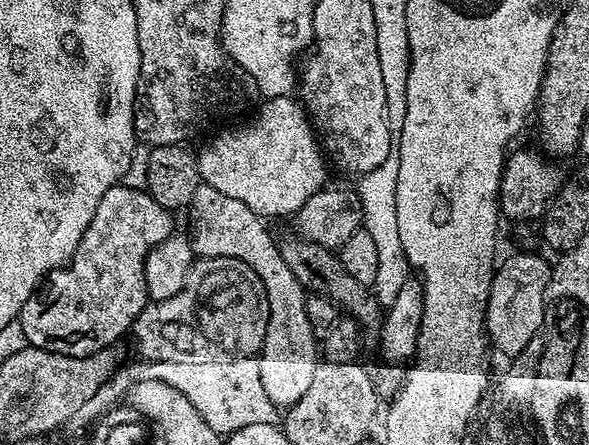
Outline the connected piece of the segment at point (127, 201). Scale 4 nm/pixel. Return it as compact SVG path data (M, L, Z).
M119 182L114 185L112 190L108 190L108 194L104 194L104 198L100 198L100 206L96 206L96 214L92 214L92 222L88 222L88 230L84 230L84 236L80 238L72 259L65 266L55 268L53 272L49 272L45 280L34 289L33 294L28 298L28 302L24 302L21 312L18 313L17 321L22 324L27 345L31 348L48 350L65 356L91 356L97 352L107 351L111 346L114 346L110 344L116 343L125 332L127 335L133 329L136 318L146 309L148 303L146 283L144 282L146 255L160 242L169 240L175 231L174 220L170 216L173 216L171 209L160 206L160 202L153 200L149 192L141 188L129 188Z

